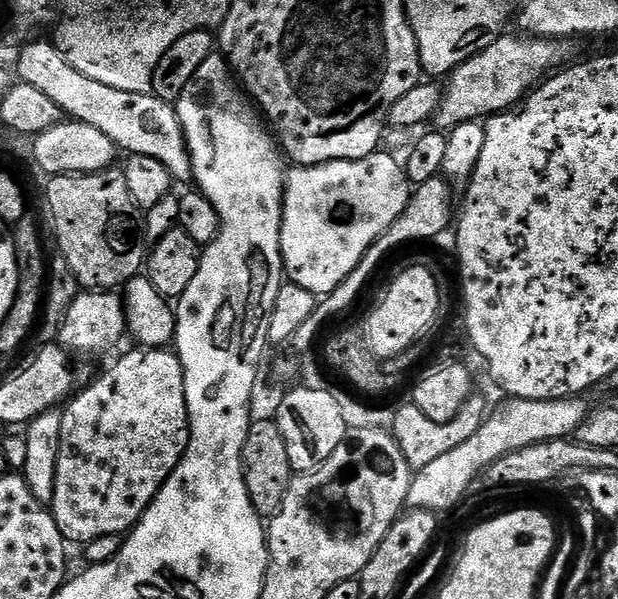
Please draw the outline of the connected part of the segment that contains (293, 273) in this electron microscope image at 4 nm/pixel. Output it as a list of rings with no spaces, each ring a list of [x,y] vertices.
[[[377,149],[373,155],[367,155],[361,159],[343,159],[342,161],[330,161],[329,163],[319,163],[313,167],[297,167],[293,166],[291,170],[284,176],[284,212],[282,213],[282,221],[280,222],[280,256],[284,262],[284,274],[287,282],[294,285],[302,285],[302,289],[310,289],[310,293],[314,293],[318,297],[323,297],[334,293],[334,289],[338,289],[338,285],[342,285],[342,281],[346,281],[346,277],[350,277],[350,273],[354,273],[354,269],[358,265],[358,261],[362,261],[362,257],[370,250],[375,239],[380,239],[386,233],[386,229],[390,229],[390,225],[394,225],[394,221],[398,221],[398,217],[406,209],[408,199],[413,193],[407,177],[404,175],[404,169],[399,158],[395,159],[387,150]]]

